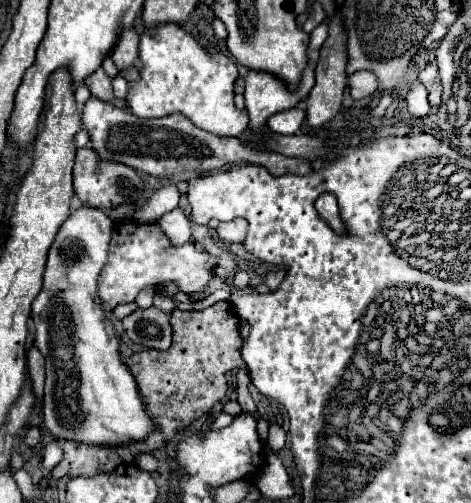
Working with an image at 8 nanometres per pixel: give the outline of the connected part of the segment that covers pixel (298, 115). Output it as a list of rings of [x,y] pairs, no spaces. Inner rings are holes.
[[[291,108],[291,110],[285,110],[285,112],[271,116],[269,128],[271,128],[271,132],[277,132],[277,134],[295,134],[303,120],[305,120],[305,110]]]

